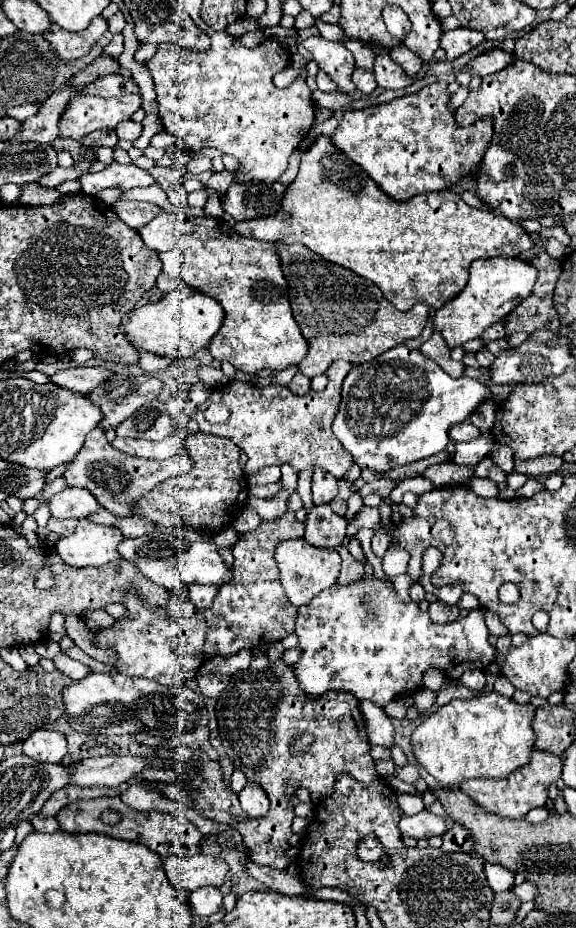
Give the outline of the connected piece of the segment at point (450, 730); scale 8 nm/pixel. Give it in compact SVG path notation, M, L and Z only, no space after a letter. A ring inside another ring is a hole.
M495 691L473 699L453 699L449 705L439 707L437 713L425 717L415 729L411 737L413 753L445 787L453 787L475 777L505 779L513 769L531 761L535 745L535 733L531 727L533 715L535 707L531 703L519 705Z

